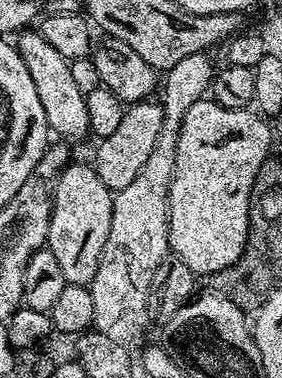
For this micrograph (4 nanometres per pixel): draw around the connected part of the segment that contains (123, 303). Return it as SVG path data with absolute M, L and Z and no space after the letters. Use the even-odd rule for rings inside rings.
M205 52L187 56L170 70L164 71L163 85L159 90L163 112L159 140L155 140L155 148L151 148L151 156L147 156L135 180L113 195L111 232L107 232L107 244L103 244L99 268L88 285L91 301L95 304L93 326L102 332L108 332L127 313L146 309L155 268L159 268L159 264L166 261L170 253L169 189L175 172L177 141L183 116L187 116L191 104L202 101L210 93L215 65L208 57L210 55Z

